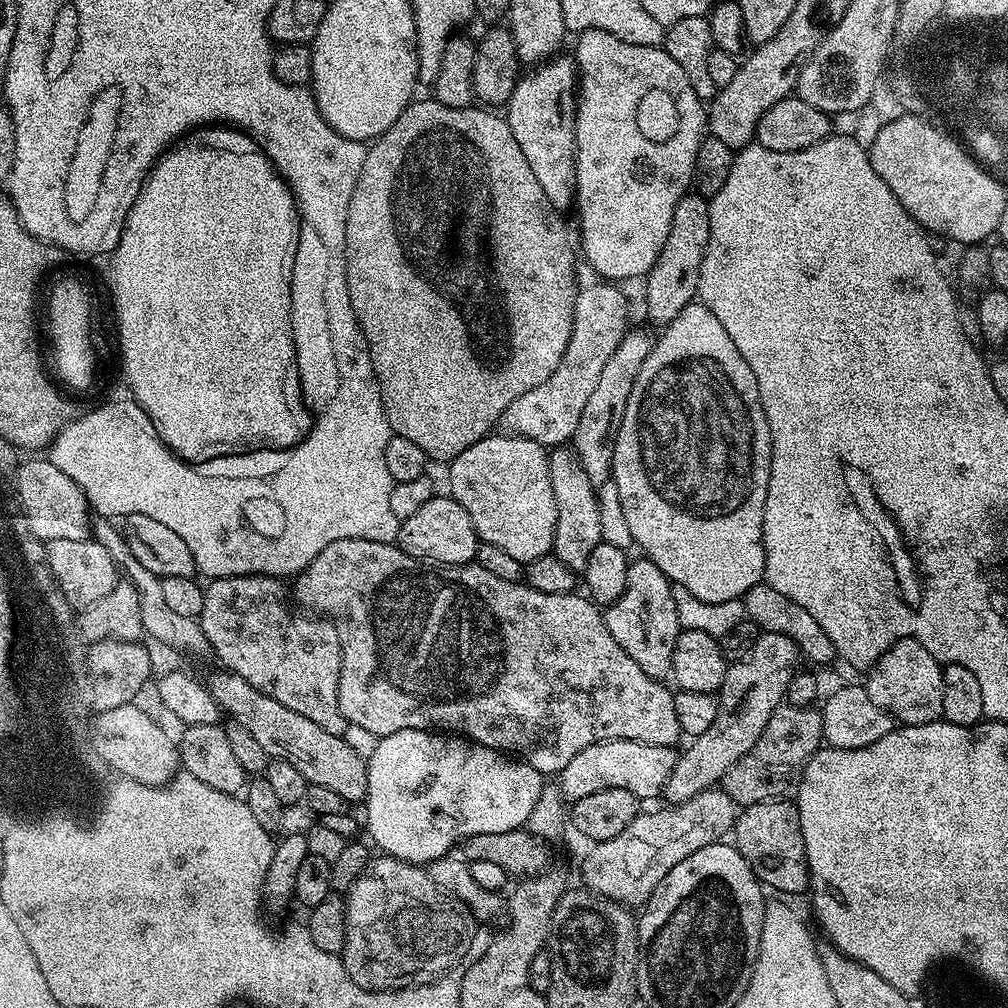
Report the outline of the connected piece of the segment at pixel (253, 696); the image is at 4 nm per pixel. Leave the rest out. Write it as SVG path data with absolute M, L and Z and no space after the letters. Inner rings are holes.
M227 670L219 671L207 680L208 691L221 711L232 716L233 723L253 735L269 759L290 762L309 784L329 787L334 794L341 795L345 803L358 804L364 800L369 789L367 759L355 753L343 736L329 734L302 714L287 710L280 702L254 689L244 678Z

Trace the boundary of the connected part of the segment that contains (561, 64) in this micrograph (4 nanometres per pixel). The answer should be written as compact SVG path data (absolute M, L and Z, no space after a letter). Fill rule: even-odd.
M557 54L525 71L514 86L506 105L506 119L538 186L554 206L564 214L576 202L576 118L574 115L575 59Z

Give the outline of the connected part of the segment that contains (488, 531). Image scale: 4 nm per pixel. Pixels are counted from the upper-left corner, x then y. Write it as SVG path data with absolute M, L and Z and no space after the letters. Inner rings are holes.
M489 434L483 436L474 446L462 450L447 465L448 488L456 500L470 514L477 537L490 546L498 546L518 558L521 566L527 566L534 558L542 558L552 551L552 539L556 529L556 507L554 490L550 490L550 470L548 469L549 449L525 436L511 434Z

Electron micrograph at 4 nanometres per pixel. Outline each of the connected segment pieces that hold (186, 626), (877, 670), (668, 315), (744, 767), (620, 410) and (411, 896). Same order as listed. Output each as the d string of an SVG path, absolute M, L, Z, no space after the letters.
M96 518L91 521L91 535L102 546L106 546L106 550L110 550L110 558L114 560L116 565L124 566L128 564L128 576L133 590L138 594L138 606L142 613L142 626L145 633L150 637L153 636L160 644L165 644L168 648L177 648L180 652L193 652L194 655L200 656L203 652L209 651L206 636L202 634L199 619L191 620L190 618L182 618L178 614L174 614L174 610L170 610L170 606L166 606L162 595L162 579L150 573L149 570L139 565L135 560L134 554L128 549L128 541L115 528L113 521L108 518Z
M900 639L867 671L864 687L874 706L903 725L930 724L943 715L943 667L916 639Z
M699 194L684 196L674 206L674 218L670 218L670 234L666 234L666 242L649 270L644 284L644 304L648 307L648 316L657 326L668 324L688 304L697 299L700 286L700 267L702 258L706 254L706 246L710 240L710 214L708 213L708 200Z
M787 702L781 704L770 714L770 722L766 722L766 726L762 730L762 738L758 738L758 742L754 742L754 750L750 750L750 754L738 758L738 762L734 762L734 766L730 766L730 770L724 775L722 781L724 791L730 794L730 798L737 806L791 797L800 786L800 777L804 775L804 768L808 765L808 760L822 747L823 738L822 718L815 707L795 708L793 704Z
M635 328L625 332L622 342L618 342L618 350L614 350L606 366L602 366L602 375L590 399L586 401L586 407L582 409L582 418L578 418L578 430L574 430L570 441L570 446L582 462L582 470L586 470L586 478L590 478L595 486L609 483L614 442L622 426L622 414L626 414L626 402L630 402L630 390L634 390L634 378L638 378L638 370L642 370L642 362L646 362L654 343L653 333L648 333L644 328Z
M383 854L369 859L366 870L346 893L346 942L342 959L346 974L358 986L371 992L391 992L394 988L412 988L416 984L430 984L456 964L472 948L478 921L461 900L447 896L428 876L421 865L407 864Z

